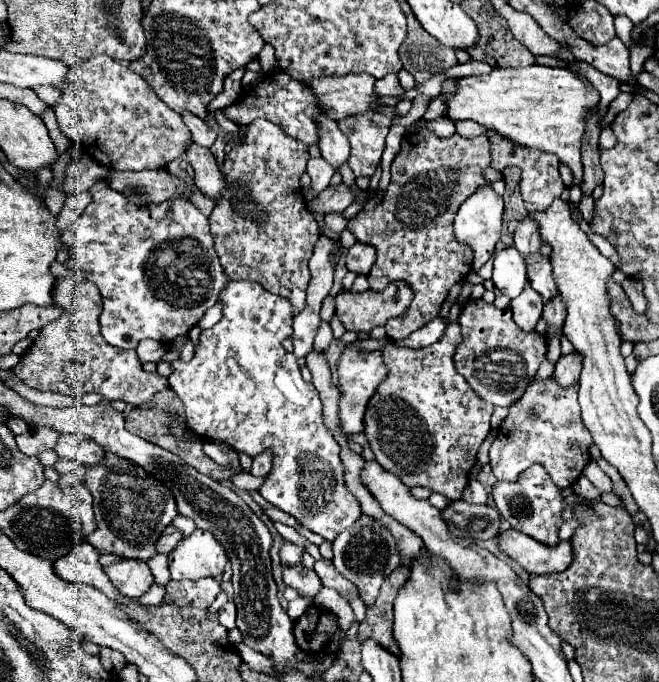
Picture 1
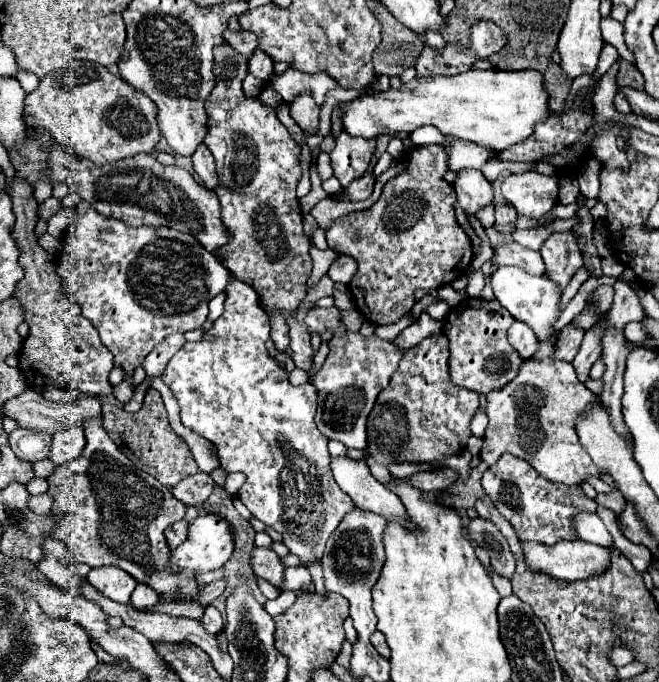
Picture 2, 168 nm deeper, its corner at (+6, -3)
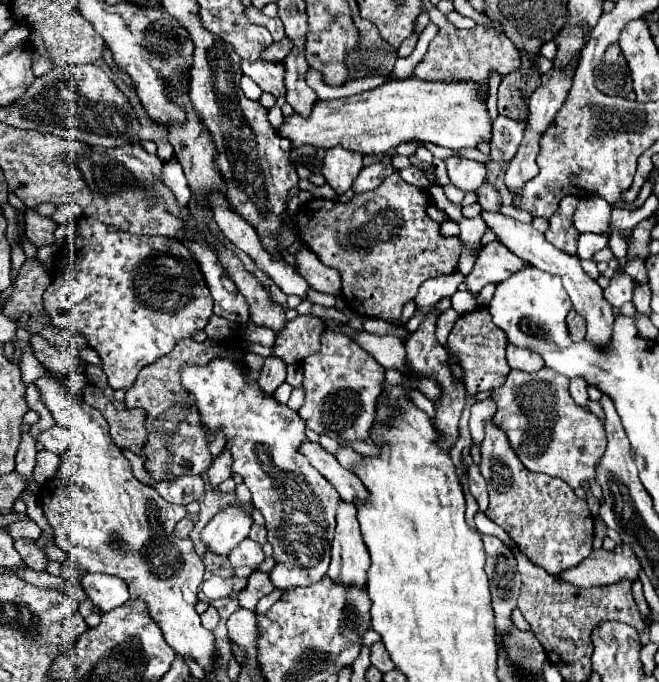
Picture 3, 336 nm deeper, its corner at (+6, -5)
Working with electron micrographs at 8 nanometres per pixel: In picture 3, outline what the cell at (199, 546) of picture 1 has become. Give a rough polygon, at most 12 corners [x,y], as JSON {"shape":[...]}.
{"shape":[[240,504],[220,510],[202,530],[216,554],[248,536],[252,516]]}

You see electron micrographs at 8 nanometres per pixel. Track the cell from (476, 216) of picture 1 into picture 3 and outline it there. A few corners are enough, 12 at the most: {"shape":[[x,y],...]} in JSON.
{"shape":[[460,156],[444,162],[450,182],[474,192],[486,178],[482,162]]}

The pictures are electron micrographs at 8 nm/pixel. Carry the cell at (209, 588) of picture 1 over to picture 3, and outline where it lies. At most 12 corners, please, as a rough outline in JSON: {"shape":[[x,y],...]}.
{"shape":[[210,576],[204,582],[204,594],[210,600],[228,596],[232,578]]}

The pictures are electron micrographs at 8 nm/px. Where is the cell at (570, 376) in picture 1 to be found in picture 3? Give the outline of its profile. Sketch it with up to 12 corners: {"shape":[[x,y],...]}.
{"shape":[[570,310],[568,322],[570,336],[576,342],[586,336],[586,320]]}

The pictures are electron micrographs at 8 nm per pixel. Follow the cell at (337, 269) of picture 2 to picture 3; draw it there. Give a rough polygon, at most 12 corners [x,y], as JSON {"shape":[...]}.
{"shape":[[300,246],[296,258],[300,276],[316,292],[336,296],[342,280],[322,266],[310,248]]}

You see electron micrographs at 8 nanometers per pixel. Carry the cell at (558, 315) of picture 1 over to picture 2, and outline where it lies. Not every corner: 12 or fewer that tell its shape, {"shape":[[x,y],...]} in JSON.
{"shape":[[572,232],[552,234],[540,254],[564,292],[584,264]]}

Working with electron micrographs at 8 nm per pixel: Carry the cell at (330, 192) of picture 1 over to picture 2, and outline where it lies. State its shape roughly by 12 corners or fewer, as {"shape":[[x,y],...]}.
{"shape":[[374,174],[354,180],[340,196],[356,202],[372,194]]}

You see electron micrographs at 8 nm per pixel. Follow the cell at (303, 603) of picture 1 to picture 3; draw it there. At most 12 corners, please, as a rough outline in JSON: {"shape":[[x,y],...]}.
{"shape":[[272,590],[268,596],[264,596],[256,612],[264,614],[268,612],[274,602],[282,596],[280,590]]}

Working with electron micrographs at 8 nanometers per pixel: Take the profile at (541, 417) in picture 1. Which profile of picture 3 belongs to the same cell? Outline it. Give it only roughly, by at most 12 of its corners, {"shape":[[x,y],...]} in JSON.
{"shape":[[512,370],[494,422],[530,472],[580,488],[606,432],[568,378]]}

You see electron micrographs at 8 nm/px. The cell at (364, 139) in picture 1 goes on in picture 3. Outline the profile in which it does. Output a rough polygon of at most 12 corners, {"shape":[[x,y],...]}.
{"shape":[[326,150],[320,172],[338,194],[352,186],[362,154]]}

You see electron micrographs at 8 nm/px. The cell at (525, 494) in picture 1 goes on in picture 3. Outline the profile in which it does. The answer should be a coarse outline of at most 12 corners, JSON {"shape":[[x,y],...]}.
{"shape":[[486,422],[486,516],[558,576],[590,554],[594,518],[560,478],[526,470]]}

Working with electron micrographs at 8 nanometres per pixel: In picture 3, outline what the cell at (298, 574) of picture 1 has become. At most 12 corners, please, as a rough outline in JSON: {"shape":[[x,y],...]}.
{"shape":[[246,538],[228,554],[234,568],[264,560],[262,546]]}

